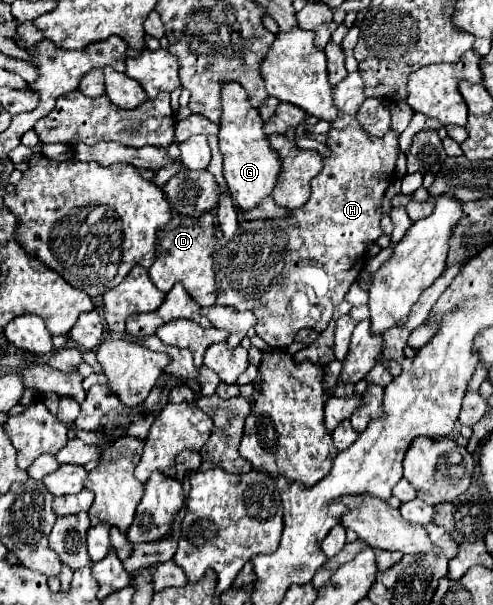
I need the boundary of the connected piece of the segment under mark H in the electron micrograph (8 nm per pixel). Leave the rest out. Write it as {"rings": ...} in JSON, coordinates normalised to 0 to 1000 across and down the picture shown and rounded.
{"rings":[[[708,121],[688,144],[675,147],[675,174],[684,177],[688,190],[671,203],[663,220],[659,240],[671,246],[667,260],[655,260],[655,279],[631,299],[631,322],[623,336],[606,345],[582,349],[570,362],[509,362],[493,365],[469,395],[456,395],[448,379],[436,375],[436,468],[440,468],[440,504],[477,507],[481,514],[509,514],[521,524],[517,547],[521,554],[550,574],[578,577],[594,567],[594,557],[627,540],[651,550],[671,524],[680,507],[700,494],[712,468],[728,458],[740,438],[740,415],[753,398],[765,398],[773,382],[773,329],[781,312],[789,309],[801,283],[805,263],[805,223],[791,213],[777,230],[748,226],[724,203],[720,190],[732,170],[740,167],[736,157],[736,131],[728,121]]]}

